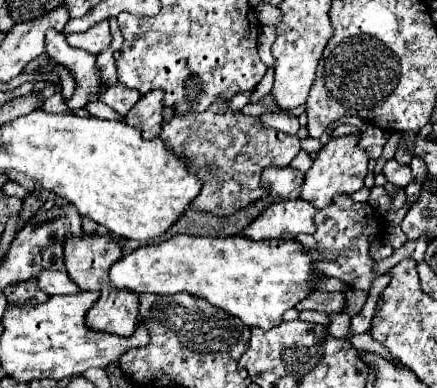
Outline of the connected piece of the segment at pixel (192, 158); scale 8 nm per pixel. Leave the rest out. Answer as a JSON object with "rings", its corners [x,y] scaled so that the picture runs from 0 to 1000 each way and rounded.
{"rings":[[[506,253],[460,294],[396,299],[373,320],[364,356],[387,371],[405,402],[419,402],[437,443],[451,443],[465,469],[465,490],[442,515],[437,536],[474,541],[497,557],[533,552],[602,510],[611,485],[597,474],[597,443],[616,423],[661,428],[689,387],[680,351],[606,330],[588,299],[561,299],[551,284],[533,284],[524,258]]]}

